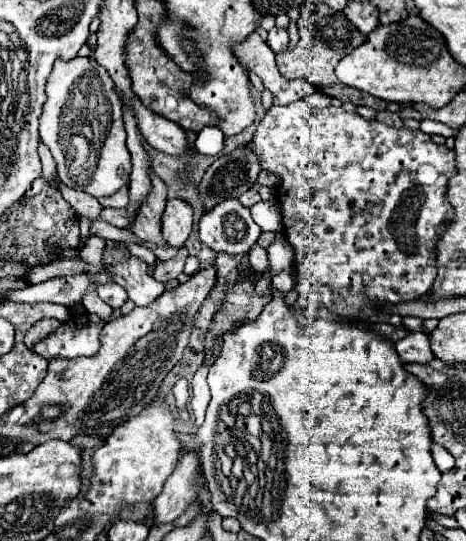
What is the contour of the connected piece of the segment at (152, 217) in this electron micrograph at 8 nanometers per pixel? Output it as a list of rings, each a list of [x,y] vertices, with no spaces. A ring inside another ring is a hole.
[[[152,172],[152,186],[154,188],[152,188],[146,204],[142,204],[138,218],[132,224],[132,230],[140,240],[168,248],[168,242],[162,238],[162,210],[166,204],[168,188],[154,172]]]

